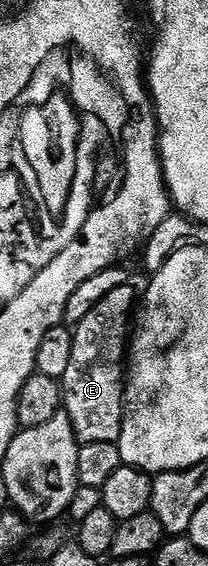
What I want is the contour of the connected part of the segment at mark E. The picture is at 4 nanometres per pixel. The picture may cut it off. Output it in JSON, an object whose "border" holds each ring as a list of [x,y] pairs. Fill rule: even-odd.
{"border":[[[126,284],[119,288],[111,288],[111,292],[107,292],[107,296],[103,296],[103,300],[99,300],[99,304],[95,304],[87,312],[87,316],[83,316],[83,320],[79,320],[73,327],[73,343],[71,344],[71,360],[67,360],[67,372],[59,380],[61,383],[61,400],[63,403],[63,412],[71,420],[73,431],[77,437],[78,443],[81,444],[107,444],[108,442],[118,442],[121,438],[121,420],[125,417],[125,383],[126,383],[126,367],[121,367],[121,361],[127,358],[127,339],[131,334],[131,318],[129,322],[129,313],[134,313],[135,303],[138,301],[139,294],[131,288],[132,285]]]}

